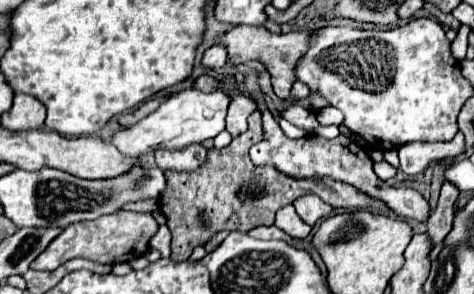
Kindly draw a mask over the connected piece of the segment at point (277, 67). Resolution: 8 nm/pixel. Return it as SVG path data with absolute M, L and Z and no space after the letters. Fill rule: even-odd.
M238 25L234 27L232 31L224 33L224 37L220 39L220 43L226 47L228 52L228 65L240 65L244 61L250 61L250 59L258 59L264 63L264 67L268 69L270 77L272 77L272 89L274 93L278 95L278 99L282 99L282 107L290 107L290 105L300 105L308 111L320 111L324 107L328 107L330 103L326 103L326 99L318 93L310 93L308 99L294 99L290 95L290 89L296 81L296 65L298 61L304 57L304 53L308 51L310 47L310 35L314 35L314 31L290 31L286 35L272 35L268 33L264 27L248 27L248 25Z

